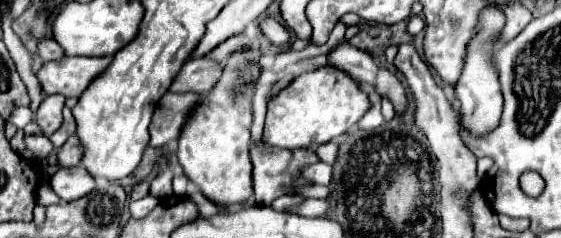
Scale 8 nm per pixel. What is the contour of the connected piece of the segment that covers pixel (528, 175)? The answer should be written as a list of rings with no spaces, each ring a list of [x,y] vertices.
[[[524,172],[520,176],[520,188],[528,196],[540,196],[544,190],[544,180],[540,178],[538,172]]]

